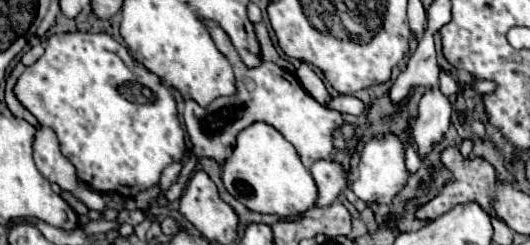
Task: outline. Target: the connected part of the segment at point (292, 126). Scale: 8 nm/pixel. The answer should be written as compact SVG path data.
M207 23L207 25L209 25L211 37L217 43L219 51L225 53L229 57L231 65L235 67L237 93L231 97L219 97L209 107L199 107L195 101L193 101L193 107L185 107L183 121L185 121L185 129L187 129L187 133L191 137L191 145L193 145L191 159L183 165L179 179L167 189L166 199L173 202L182 196L185 183L189 179L189 173L193 171L193 167L197 163L197 157L213 157L215 161L223 163L233 153L237 133L255 121L265 121L265 123L273 125L295 147L295 151L301 155L301 161L307 169L319 159L331 159L333 133L335 133L335 129L343 127L343 123L345 123L343 115L339 111L321 107L303 89L303 85L299 83L297 77L293 77L291 73L287 73L285 69L281 69L275 63L261 63L259 67L247 69L239 61L227 35L215 23Z

